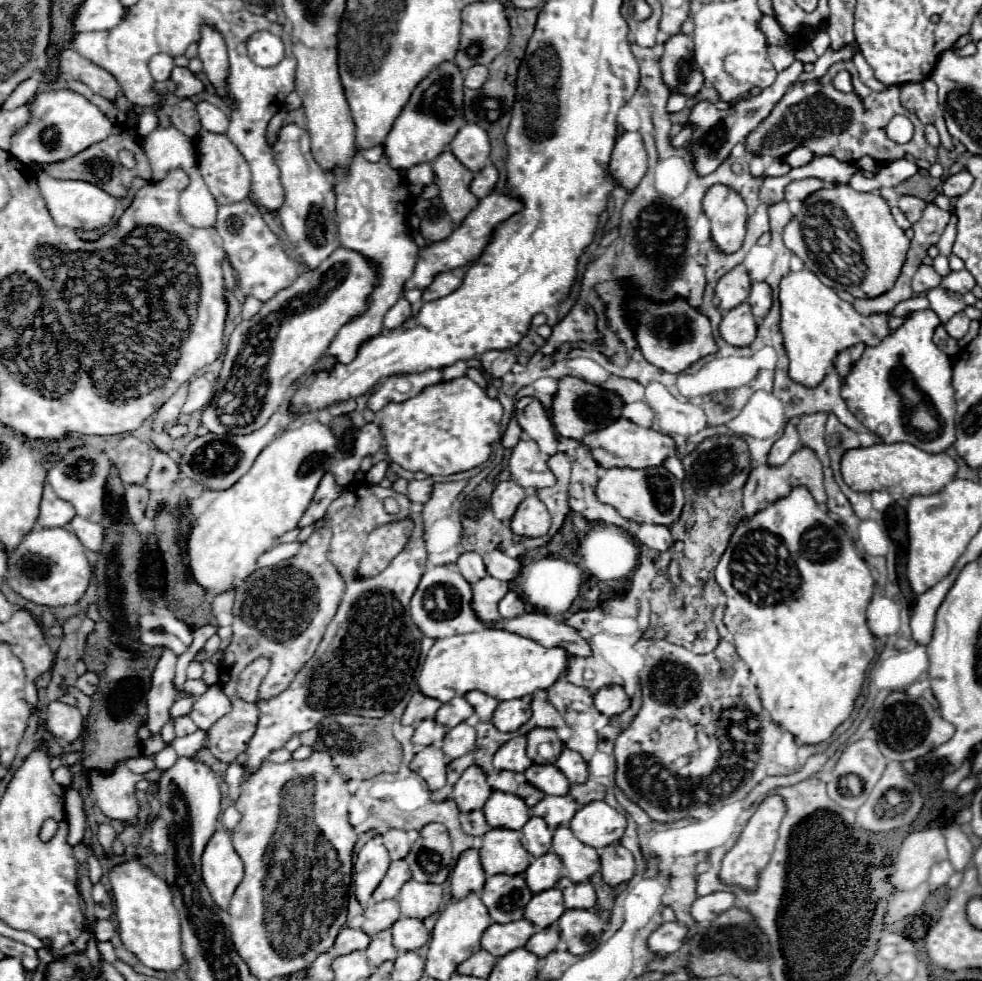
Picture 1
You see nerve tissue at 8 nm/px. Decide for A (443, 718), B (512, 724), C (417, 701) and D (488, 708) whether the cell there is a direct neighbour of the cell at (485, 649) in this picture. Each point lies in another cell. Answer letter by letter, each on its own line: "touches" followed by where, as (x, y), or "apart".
A: touches (452, 698)
B: touches (515, 698)
C: touches (428, 696)
D: touches (484, 693)

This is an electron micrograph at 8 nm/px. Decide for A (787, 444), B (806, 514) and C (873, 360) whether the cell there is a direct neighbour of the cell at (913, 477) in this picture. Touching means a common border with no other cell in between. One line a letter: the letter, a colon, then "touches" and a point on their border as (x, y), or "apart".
A: apart
B: apart
C: touches (913, 445)

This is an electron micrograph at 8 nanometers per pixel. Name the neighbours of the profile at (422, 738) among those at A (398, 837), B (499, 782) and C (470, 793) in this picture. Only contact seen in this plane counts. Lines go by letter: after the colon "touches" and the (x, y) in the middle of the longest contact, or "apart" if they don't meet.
A: apart
B: apart
C: apart

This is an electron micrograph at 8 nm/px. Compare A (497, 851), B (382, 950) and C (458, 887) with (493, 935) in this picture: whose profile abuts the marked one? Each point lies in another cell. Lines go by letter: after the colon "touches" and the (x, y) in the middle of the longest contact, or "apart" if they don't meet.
A: apart
B: apart
C: apart

